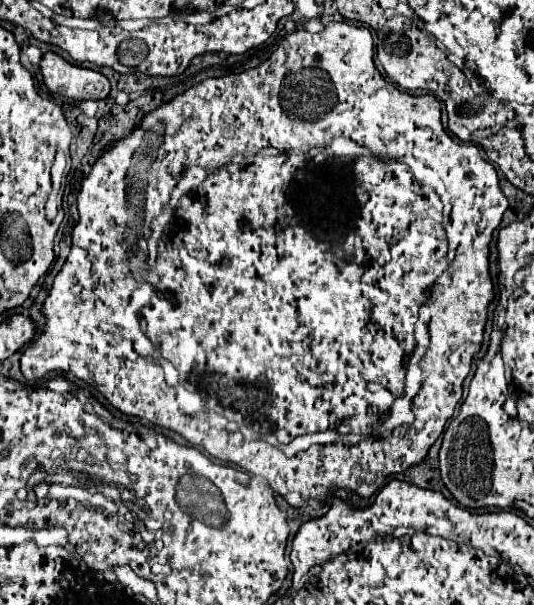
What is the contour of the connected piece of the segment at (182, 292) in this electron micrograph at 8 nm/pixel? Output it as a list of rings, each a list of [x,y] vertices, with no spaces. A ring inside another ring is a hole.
[[[341,20],[341,22],[329,22],[329,24],[327,24],[327,26],[325,26],[325,28],[323,28],[323,30],[321,30],[321,32],[317,32],[317,34],[311,34],[311,32],[307,32],[307,30],[297,30],[297,32],[293,32],[293,34],[289,34],[289,36],[287,36],[287,38],[285,38],[285,40],[283,40],[283,42],[281,42],[281,44],[279,44],[279,48],[277,48],[277,50],[275,50],[275,52],[273,52],[273,54],[271,54],[271,56],[269,56],[269,58],[267,58],[267,60],[265,60],[265,62],[263,62],[263,64],[259,64],[259,66],[257,66],[257,68],[251,68],[251,70],[245,70],[245,72],[239,72],[239,74],[225,74],[225,76],[221,76],[221,78],[209,78],[209,80],[203,80],[203,82],[201,82],[201,84],[195,84],[195,86],[193,86],[193,88],[189,88],[189,90],[187,90],[187,92],[185,92],[185,94],[181,94],[181,96],[175,96],[175,98],[173,98],[173,100],[171,100],[171,102],[165,102],[165,104],[163,104],[163,106],[159,106],[159,108],[157,108],[157,110],[153,110],[153,112],[149,112],[149,114],[147,114],[147,116],[145,116],[145,118],[143,118],[143,122],[141,122],[141,126],[139,126],[139,128],[135,128],[135,130],[133,130],[133,134],[131,134],[131,136],[127,136],[127,138],[125,138],[125,140],[119,140],[119,142],[117,142],[117,144],[115,144],[115,146],[113,146],[113,148],[111,148],[111,150],[109,150],[109,152],[105,152],[105,154],[103,154],[103,156],[101,156],[101,158],[99,158],[99,160],[97,160],[97,164],[95,164],[95,166],[93,166],[93,170],[91,170],[91,172],[89,172],[89,174],[87,174],[87,178],[85,178],[85,180],[83,180],[83,182],[81,182],[81,190],[79,190],[79,196],[77,196],[77,208],[79,208],[79,216],[81,216],[81,218],[79,218],[79,222],[77,222],[77,224],[75,224],[75,228],[73,228],[73,234],[71,234],[71,236],[73,236],[73,246],[71,246],[71,252],[69,252],[69,256],[67,256],[67,262],[65,262],[65,266],[63,266],[63,268],[61,268],[61,271],[60,271],[60,272],[59,272],[59,273],[58,273],[58,274],[57,274],[57,278],[55,278],[55,282],[53,282],[53,288],[51,288],[51,294],[49,294],[49,298],[47,298],[47,300],[45,300],[45,304],[43,304],[43,314],[45,314],[45,316],[47,316],[47,326],[45,326],[45,330],[43,330],[43,332],[41,332],[41,334],[39,334],[39,338],[37,338],[37,340],[33,340],[33,341],[32,341],[32,342],[31,342],[31,344],[29,344],[29,346],[27,346],[27,350],[25,350],[25,352],[23,352],[23,356],[21,356],[21,372],[23,372],[23,376],[25,376],[25,378],[27,378],[27,380],[41,380],[41,378],[45,378],[45,376],[47,376],[47,374],[49,374],[49,372],[59,372],[59,371],[60,371],[60,370],[61,370],[61,371],[62,371],[62,372],[71,372],[71,374],[75,374],[75,376],[77,376],[77,378],[81,378],[81,380],[83,380],[83,382],[87,382],[87,384],[89,384],[89,386],[93,386],[93,388],[97,388],[97,390],[99,390],[99,392],[101,392],[101,394],[103,394],[103,396],[105,396],[105,398],[107,398],[107,400],[109,400],[109,404],[111,404],[111,406],[115,406],[115,408],[117,408],[117,410],[121,410],[121,412],[123,412],[123,414],[127,414],[127,416],[137,416],[137,418],[143,418],[143,420],[147,420],[147,422],[151,422],[151,424],[155,424],[155,426],[159,426],[159,428],[167,428],[167,430],[173,430],[173,432],[177,432],[177,434],[181,434],[181,436],[183,436],[183,438],[185,438],[185,440],[187,440],[187,442],[189,442],[189,444],[193,444],[193,446],[203,446],[203,448],[205,448],[205,452],[209,452],[209,454],[211,454],[211,456],[215,456],[215,458],[219,458],[219,460],[225,460],[225,462],[233,462],[233,464],[237,464],[237,466],[239,466],[239,468],[241,468],[241,470],[245,470],[245,462],[247,462],[247,470],[249,470],[249,472],[251,472],[251,474],[255,474],[255,472],[257,472],[257,474],[261,474],[261,476],[263,476],[263,474],[267,474],[267,478],[269,478],[269,486],[271,486],[271,488],[273,488],[273,490],[275,490],[275,492],[277,492],[277,494],[281,494],[281,496],[283,496],[283,498],[285,498],[285,500],[287,500],[287,502],[289,502],[289,504],[291,504],[291,506],[307,506],[307,504],[323,504],[323,502],[325,502],[325,496],[327,496],[327,490],[333,490],[333,488],[351,488],[351,490],[353,490],[353,492],[357,492],[357,494],[359,494],[359,496],[363,496],[363,498],[367,498],[367,496],[371,496],[371,494],[373,494],[373,492],[375,492],[375,490],[377,490],[377,488],[379,488],[379,486],[383,486],[383,482],[385,482],[385,478],[387,478],[387,476],[389,476],[389,474],[397,474],[397,472],[403,472],[403,470],[407,470],[407,468],[409,468],[409,466],[413,466],[413,464],[417,464],[417,462],[421,462],[421,460],[423,460],[423,458],[425,458],[425,456],[427,456],[427,450],[429,450],[429,448],[431,448],[431,444],[433,444],[433,442],[435,442],[435,440],[437,440],[437,438],[439,438],[439,436],[441,436],[441,432],[443,432],[443,430],[445,430],[445,424],[447,424],[447,420],[449,420],[449,418],[451,418],[451,416],[453,416],[453,412],[455,412],[455,406],[457,406],[457,402],[459,402],[459,400],[461,400],[461,390],[463,390],[463,388],[461,388],[461,386],[463,386],[463,380],[465,380],[465,378],[467,378],[467,375],[468,375],[468,374],[469,374],[469,372],[470,372],[470,368],[471,368],[471,364],[472,364],[472,359],[473,359],[473,357],[474,357],[474,356],[475,356],[475,352],[478,352],[478,351],[479,351],[479,349],[480,349],[480,346],[481,346],[481,344],[482,344],[482,342],[483,342],[483,333],[484,333],[484,328],[485,328],[485,322],[487,322],[487,306],[489,306],[489,302],[491,302],[491,300],[493,300],[493,284],[491,284],[491,278],[489,278],[489,264],[487,264],[487,256],[489,256],[489,242],[491,242],[491,236],[493,236],[493,230],[495,230],[495,228],[497,228],[497,226],[499,226],[499,222],[501,222],[501,218],[503,218],[503,212],[505,212],[505,210],[507,210],[507,206],[509,206],[509,204],[507,204],[507,198],[505,198],[505,196],[503,196],[503,192],[501,192],[501,188],[499,188],[499,180],[497,180],[497,172],[495,172],[495,168],[493,168],[493,166],[491,166],[491,164],[489,164],[489,162],[487,162],[487,160],[485,160],[485,158],[483,158],[483,156],[481,156],[481,152],[479,152],[479,148],[477,148],[477,146],[475,146],[475,144],[459,144],[459,142],[455,142],[455,140],[453,140],[453,138],[451,138],[451,136],[447,136],[447,132],[445,132],[445,128],[443,128],[443,124],[441,124],[441,106],[439,106],[439,102],[437,102],[437,98],[435,98],[435,96],[433,96],[433,94],[421,94],[421,96],[413,96],[413,94],[407,94],[407,92],[401,92],[401,90],[397,90],[397,88],[393,88],[393,86],[389,86],[389,82],[387,82],[387,80],[385,80],[385,78],[383,78],[383,74],[381,74],[381,72],[379,72],[379,70],[377,70],[377,66],[375,66],[375,60],[373,60],[373,38],[371,38],[371,32],[369,32],[369,28],[363,28],[363,26],[355,26],[355,24],[349,24],[349,22],[343,22],[343,20]],[[267,147],[274,147],[274,148],[276,148],[276,149],[279,149],[279,150],[280,150],[280,151],[281,151],[281,150],[282,150],[282,151],[284,151],[284,152],[289,152],[289,151],[294,151],[294,152],[295,152],[295,153],[298,153],[298,154],[301,154],[301,153],[302,153],[302,152],[307,152],[307,153],[308,153],[308,156],[309,156],[309,158],[310,158],[310,160],[311,160],[311,162],[307,162],[307,160],[305,160],[305,158],[301,158],[301,156],[291,156],[291,154],[279,154],[279,156],[247,156],[247,154],[257,154],[257,152],[259,152],[259,150],[263,150],[263,148],[267,148]],[[186,165],[194,165],[194,168],[189,168],[189,169],[187,169],[187,170],[184,170],[184,171],[183,171],[183,173],[182,173],[182,175],[181,175],[181,174],[179,174],[179,173],[180,173],[180,172],[181,172],[181,170],[183,170],[183,169],[184,169],[184,167],[185,167],[185,166],[186,166]],[[192,190],[195,190],[195,192],[193,192],[193,194],[191,194],[191,200],[193,200],[193,202],[191,202],[191,204],[181,204],[181,206],[179,206],[179,208],[177,208],[177,210],[175,210],[175,224],[173,224],[173,226],[171,226],[171,230],[169,230],[169,234],[167,234],[167,238],[163,238],[163,246],[161,246],[161,252],[159,252],[159,264],[157,264],[157,266],[155,266],[155,268],[151,268],[151,266],[154,266],[154,265],[155,265],[155,264],[156,264],[156,254],[157,254],[157,250],[158,250],[158,242],[159,242],[159,241],[160,241],[160,238],[159,238],[159,237],[156,237],[156,236],[162,236],[162,234],[164,234],[164,229],[165,229],[165,228],[166,228],[166,227],[167,227],[167,226],[168,226],[168,225],[169,225],[169,215],[168,215],[168,214],[166,214],[166,215],[167,215],[167,216],[165,216],[165,215],[163,215],[163,216],[159,216],[159,214],[161,214],[161,212],[163,212],[163,206],[165,206],[165,210],[167,210],[167,208],[169,208],[169,200],[178,200],[178,201],[179,201],[179,200],[180,200],[180,199],[181,199],[181,198],[182,198],[182,197],[183,197],[183,196],[185,196],[185,195],[186,195],[186,194],[189,194],[189,193],[191,193],[191,192],[192,192]],[[433,284],[435,284],[435,290],[433,290],[433,292],[431,292],[431,294],[429,294],[429,300],[427,300],[427,302],[425,302],[425,304],[429,304],[429,305],[423,305],[423,306],[425,306],[425,307],[423,307],[423,306],[422,306],[422,307],[420,307],[420,309],[419,309],[419,306],[421,306],[421,304],[423,304],[423,298],[425,298],[425,290],[427,290],[427,288],[431,288],[431,286],[433,286]],[[142,309],[143,309],[143,312],[141,312],[141,328],[143,328],[143,330],[145,330],[145,332],[147,332],[147,336],[149,336],[149,338],[151,338],[151,340],[153,340],[153,342],[152,342],[152,341],[151,341],[151,340],[150,340],[150,339],[149,339],[149,338],[148,338],[148,337],[147,337],[147,336],[146,336],[146,334],[145,334],[145,333],[144,333],[144,332],[143,332],[143,331],[142,331],[142,330],[141,330],[141,329],[140,329],[140,324],[139,324],[139,320],[138,320],[138,316],[139,316],[139,315],[138,315],[138,314],[139,314],[139,312],[140,312],[140,311],[141,311],[141,310],[142,310]],[[425,314],[429,314],[429,322],[427,322],[427,326],[426,326],[426,325],[425,325],[425,324],[424,324],[424,322],[423,322],[423,321],[422,321],[422,320],[421,320],[421,319],[425,319],[425,318],[426,318],[426,317],[428,317],[428,316],[426,316],[426,315],[425,315]],[[461,344],[467,344],[467,348],[466,348],[466,350],[465,350],[465,352],[464,352],[464,353],[463,353],[463,354],[462,354],[462,358],[461,358],[461,362],[460,362],[460,364],[459,364],[459,365],[458,365],[458,366],[455,366],[455,367],[453,367],[453,366],[449,366],[449,362],[447,362],[447,358],[449,358],[449,354],[451,354],[451,348],[457,348],[457,346],[461,346]],[[156,346],[161,346],[161,350],[163,350],[163,356],[165,356],[165,358],[167,358],[167,360],[171,360],[171,362],[173,362],[173,365],[172,365],[172,364],[171,364],[171,363],[164,363],[164,362],[168,362],[168,361],[167,361],[167,360],[165,360],[165,359],[163,359],[163,358],[162,358],[162,357],[161,357],[161,356],[160,356],[160,355],[159,355],[159,354],[158,354],[158,351],[157,351],[157,349],[155,349],[155,348],[154,348],[154,347],[156,347]],[[177,370],[179,370],[179,372],[181,372],[181,380],[183,380],[183,378],[185,378],[185,380],[187,380],[187,382],[185,382],[185,386],[187,386],[187,388],[189,388],[189,390],[194,390],[194,391],[189,391],[189,390],[187,390],[187,389],[186,389],[186,388],[185,388],[185,387],[184,387],[184,385],[183,385],[183,383],[181,383],[181,382],[180,382],[180,380],[179,380],[179,373],[178,373],[178,371],[177,371]],[[203,388],[205,388],[205,390],[207,390],[207,392],[213,392],[213,396],[215,396],[215,400],[217,400],[217,398],[219,398],[219,400],[221,400],[221,404],[223,404],[223,406],[229,406],[229,408],[231,408],[231,410],[237,410],[237,412],[241,412],[241,414],[243,414],[243,416],[245,416],[245,422],[247,422],[247,424],[249,424],[249,426],[253,426],[253,428],[255,428],[255,430],[259,430],[259,428],[261,428],[261,432],[273,432],[273,434],[275,434],[275,436],[277,436],[277,440],[279,440],[279,442],[281,442],[281,444],[287,444],[287,442],[290,442],[290,443],[289,443],[289,444],[288,444],[288,445],[284,445],[284,446],[283,446],[283,447],[281,447],[281,450],[282,450],[282,452],[281,452],[281,450],[279,450],[279,448],[277,448],[277,446],[271,446],[271,444],[269,444],[269,442],[267,442],[267,441],[266,441],[266,440],[265,440],[265,439],[264,439],[264,438],[263,438],[263,437],[261,437],[261,434],[259,434],[259,432],[255,432],[255,430],[253,430],[253,428],[249,428],[249,426],[241,426],[241,432],[243,432],[243,434],[241,434],[241,432],[221,432],[221,430],[215,430],[215,428],[205,428],[205,426],[203,426],[203,424],[205,424],[205,422],[207,422],[207,414],[205,414],[205,412],[207,412],[207,413],[209,413],[209,414],[212,414],[212,415],[214,415],[214,412],[217,412],[217,411],[215,411],[215,410],[214,410],[214,409],[209,409],[209,405],[208,405],[208,400],[206,400],[206,399],[205,399],[205,398],[204,398],[204,397],[203,397],[203,394],[204,394],[204,393],[205,393],[205,391],[204,391],[204,390],[203,390]]]

